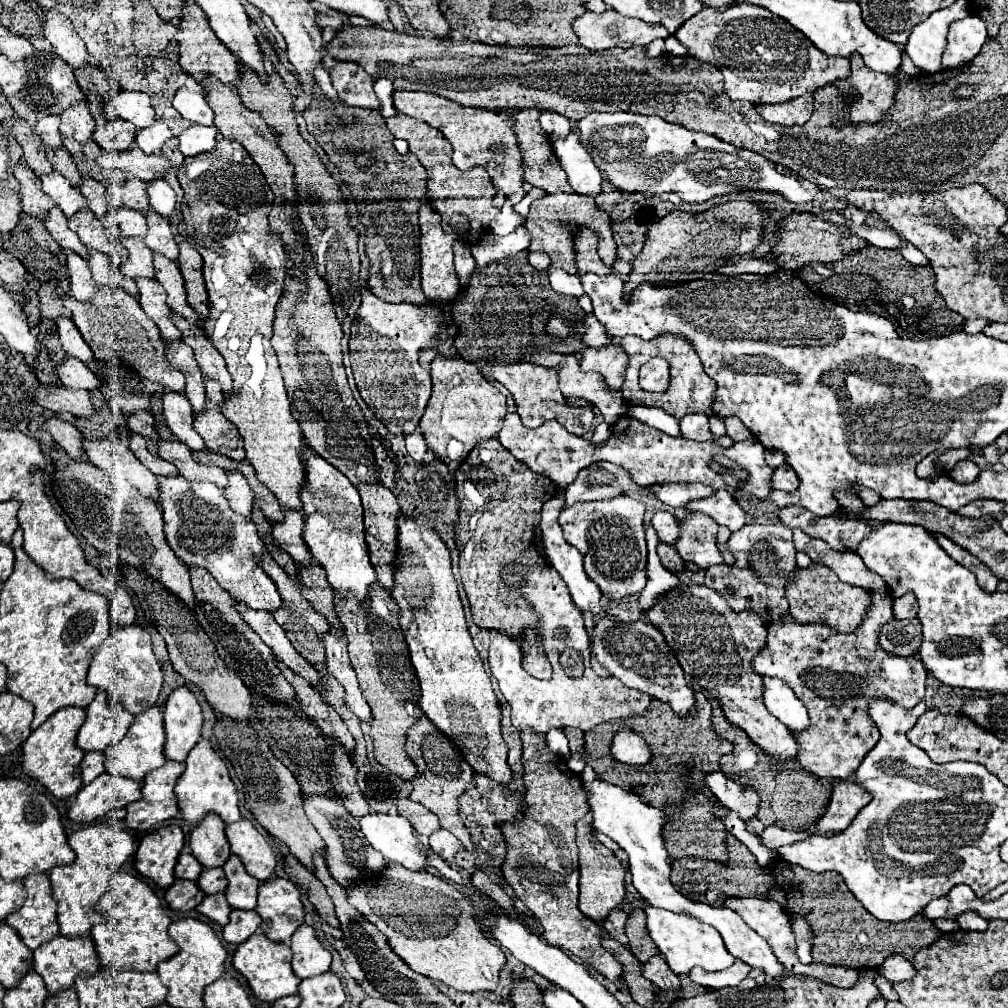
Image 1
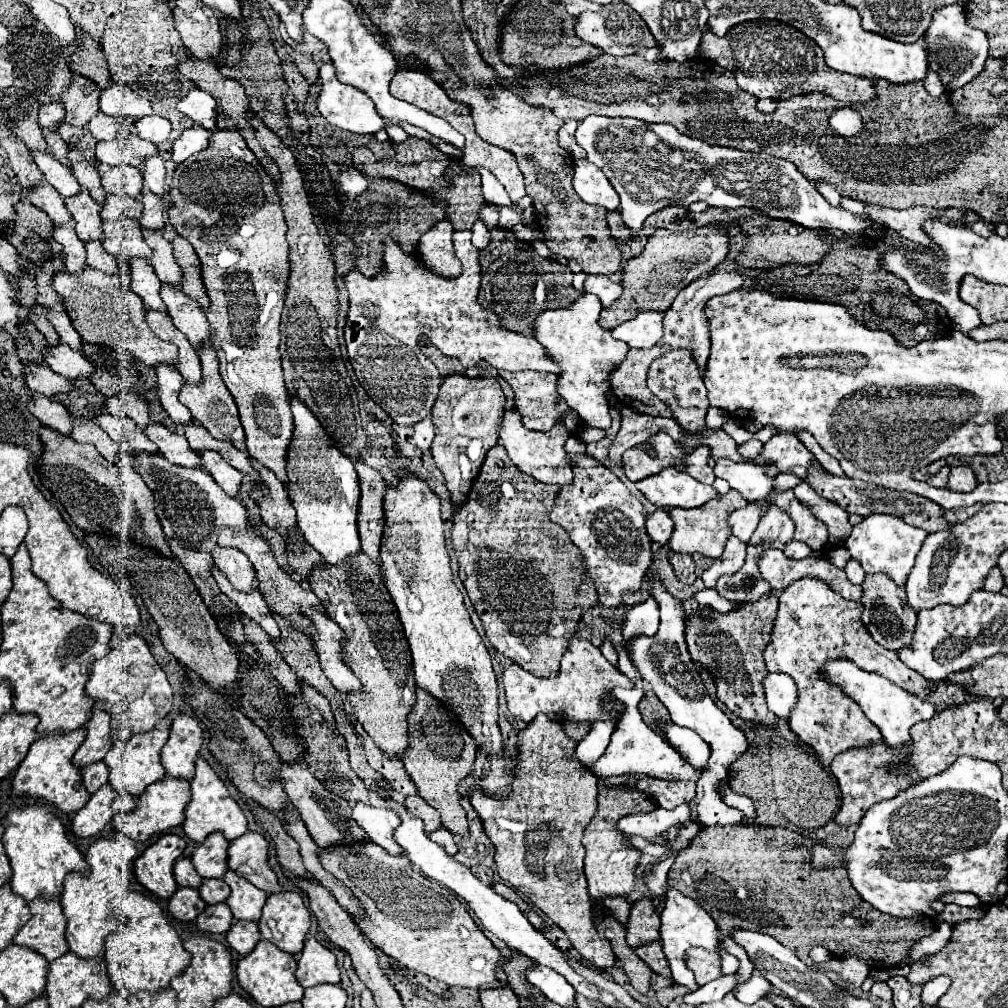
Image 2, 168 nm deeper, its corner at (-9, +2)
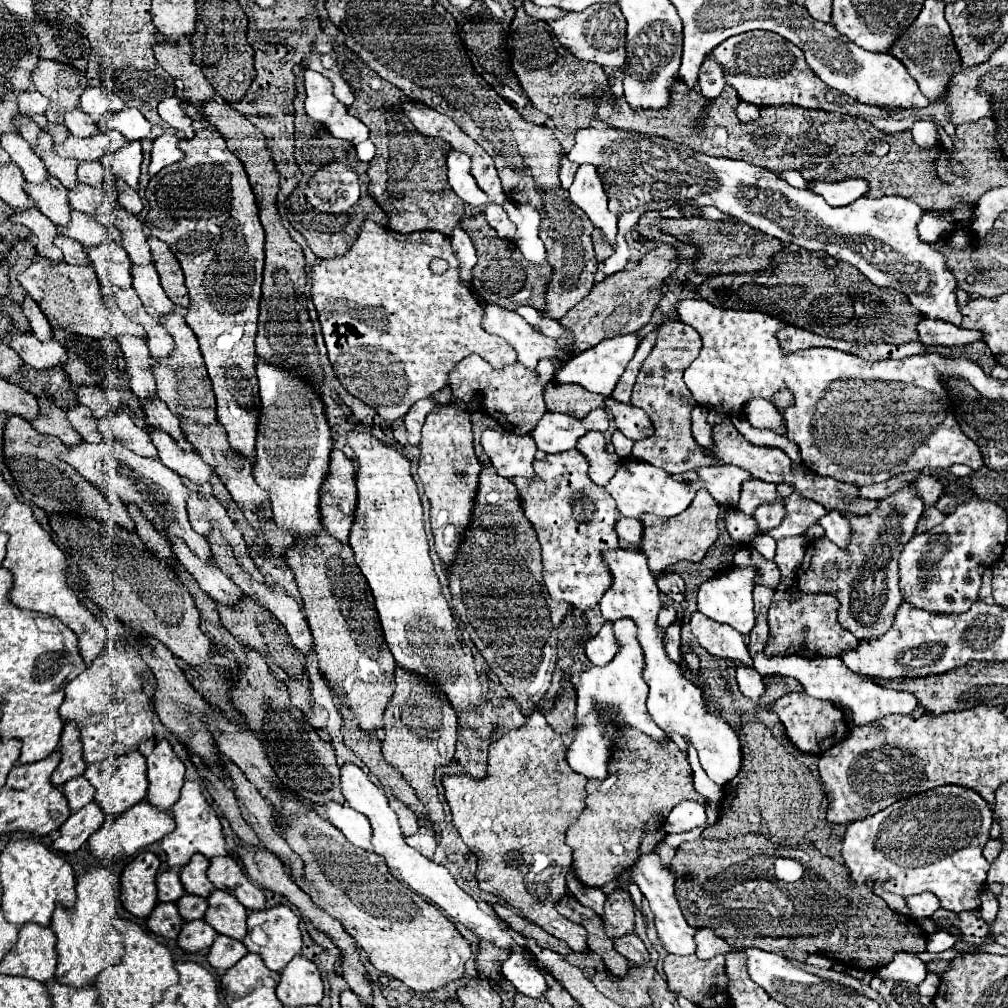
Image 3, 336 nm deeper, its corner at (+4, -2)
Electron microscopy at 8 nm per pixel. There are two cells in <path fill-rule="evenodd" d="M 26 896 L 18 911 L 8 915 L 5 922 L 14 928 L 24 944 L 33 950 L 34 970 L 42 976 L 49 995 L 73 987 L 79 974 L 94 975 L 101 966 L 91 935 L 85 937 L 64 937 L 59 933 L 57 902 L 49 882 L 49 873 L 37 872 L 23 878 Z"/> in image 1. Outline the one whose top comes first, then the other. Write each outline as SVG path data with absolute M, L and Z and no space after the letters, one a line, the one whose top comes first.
M37 872L23 878L26 896L18 911L5 922L14 928L30 950L59 934L57 902L49 882L49 873Z
M58 934L51 938L50 941L43 942L37 950L33 951L34 970L42 976L42 980L49 995L57 994L60 990L73 987L74 979L79 974L94 975L101 966L98 953L94 946L91 935L85 937L64 937Z

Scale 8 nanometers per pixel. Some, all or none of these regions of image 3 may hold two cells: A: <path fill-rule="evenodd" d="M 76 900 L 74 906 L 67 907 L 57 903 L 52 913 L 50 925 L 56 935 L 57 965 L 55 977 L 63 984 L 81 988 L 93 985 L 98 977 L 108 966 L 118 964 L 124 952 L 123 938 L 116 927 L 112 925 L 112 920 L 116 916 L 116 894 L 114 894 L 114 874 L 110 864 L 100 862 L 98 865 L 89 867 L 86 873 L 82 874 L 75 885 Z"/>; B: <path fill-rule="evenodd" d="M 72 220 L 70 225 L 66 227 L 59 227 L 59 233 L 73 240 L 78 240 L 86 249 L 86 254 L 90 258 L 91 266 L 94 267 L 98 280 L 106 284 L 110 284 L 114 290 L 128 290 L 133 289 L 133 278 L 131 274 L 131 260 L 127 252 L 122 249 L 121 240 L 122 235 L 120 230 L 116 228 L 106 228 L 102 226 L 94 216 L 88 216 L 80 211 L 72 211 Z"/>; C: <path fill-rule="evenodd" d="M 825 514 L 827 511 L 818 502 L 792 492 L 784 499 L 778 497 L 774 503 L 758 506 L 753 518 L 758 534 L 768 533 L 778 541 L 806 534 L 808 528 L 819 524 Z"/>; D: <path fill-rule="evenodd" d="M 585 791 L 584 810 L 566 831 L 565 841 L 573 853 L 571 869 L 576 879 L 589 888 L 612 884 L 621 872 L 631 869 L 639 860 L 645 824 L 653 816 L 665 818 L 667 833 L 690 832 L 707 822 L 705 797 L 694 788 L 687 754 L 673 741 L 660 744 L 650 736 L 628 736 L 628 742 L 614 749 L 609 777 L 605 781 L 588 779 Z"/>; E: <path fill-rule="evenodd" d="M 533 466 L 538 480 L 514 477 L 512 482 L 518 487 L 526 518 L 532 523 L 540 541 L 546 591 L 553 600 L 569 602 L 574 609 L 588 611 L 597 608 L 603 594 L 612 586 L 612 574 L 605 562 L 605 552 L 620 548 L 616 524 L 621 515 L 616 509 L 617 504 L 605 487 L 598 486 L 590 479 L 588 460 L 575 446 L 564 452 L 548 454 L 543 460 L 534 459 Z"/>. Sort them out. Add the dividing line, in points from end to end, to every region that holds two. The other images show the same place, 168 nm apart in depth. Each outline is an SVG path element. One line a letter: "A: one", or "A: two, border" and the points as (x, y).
A: one
B: two, border (120, 245), (115, 244), (111, 240), (106, 240), (86, 249)
C: two, border (784, 499), (784, 514), (779, 526), (766, 532)
D: two, border (704, 803), (698, 799), (684, 799), (667, 814), (665, 819)
E: one

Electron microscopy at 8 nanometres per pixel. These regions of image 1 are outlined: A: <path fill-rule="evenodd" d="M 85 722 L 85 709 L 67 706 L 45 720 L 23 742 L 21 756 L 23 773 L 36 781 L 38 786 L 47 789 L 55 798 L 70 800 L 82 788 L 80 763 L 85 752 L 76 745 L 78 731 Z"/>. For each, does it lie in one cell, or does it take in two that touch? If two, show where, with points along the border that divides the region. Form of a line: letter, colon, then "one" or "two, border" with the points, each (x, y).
A: one

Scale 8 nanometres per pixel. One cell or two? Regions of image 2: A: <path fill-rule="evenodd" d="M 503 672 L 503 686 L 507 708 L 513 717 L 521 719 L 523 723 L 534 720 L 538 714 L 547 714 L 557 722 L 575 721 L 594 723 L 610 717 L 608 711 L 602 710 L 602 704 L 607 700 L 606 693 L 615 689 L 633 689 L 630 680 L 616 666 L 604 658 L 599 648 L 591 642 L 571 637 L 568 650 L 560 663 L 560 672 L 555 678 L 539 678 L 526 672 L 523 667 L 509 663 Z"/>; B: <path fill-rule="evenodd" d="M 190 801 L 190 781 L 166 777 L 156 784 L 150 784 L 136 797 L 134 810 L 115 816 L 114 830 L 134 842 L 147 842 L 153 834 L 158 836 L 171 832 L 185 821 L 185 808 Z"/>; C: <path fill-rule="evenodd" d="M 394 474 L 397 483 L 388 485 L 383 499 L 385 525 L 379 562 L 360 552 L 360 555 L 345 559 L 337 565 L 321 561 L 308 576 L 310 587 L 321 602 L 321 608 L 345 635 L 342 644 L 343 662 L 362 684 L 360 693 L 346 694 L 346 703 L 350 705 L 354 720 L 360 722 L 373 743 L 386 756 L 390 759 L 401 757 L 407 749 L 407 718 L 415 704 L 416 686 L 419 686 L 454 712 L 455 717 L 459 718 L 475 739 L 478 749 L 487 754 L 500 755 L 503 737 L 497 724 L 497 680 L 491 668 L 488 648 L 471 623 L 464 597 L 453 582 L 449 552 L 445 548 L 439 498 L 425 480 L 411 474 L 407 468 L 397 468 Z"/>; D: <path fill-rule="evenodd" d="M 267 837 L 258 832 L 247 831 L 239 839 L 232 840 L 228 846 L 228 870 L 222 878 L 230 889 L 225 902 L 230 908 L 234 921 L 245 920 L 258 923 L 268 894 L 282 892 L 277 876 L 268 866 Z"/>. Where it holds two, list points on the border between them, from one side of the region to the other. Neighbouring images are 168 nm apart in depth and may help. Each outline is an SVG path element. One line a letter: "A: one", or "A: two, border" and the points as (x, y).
A: one
B: one
C: two, border (378, 562), (380, 576), (396, 609), (410, 649), (416, 685)
D: two, border (228, 869), (244, 877), (267, 894)

